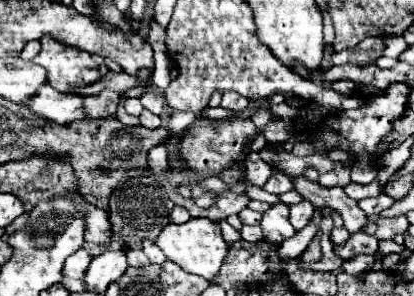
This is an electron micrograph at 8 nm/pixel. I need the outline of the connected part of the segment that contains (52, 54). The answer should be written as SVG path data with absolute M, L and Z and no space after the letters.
M43 35L41 53L33 61L47 69L47 81L61 93L73 93L73 85L89 85L101 79L99 67L87 51L63 47L51 35Z

